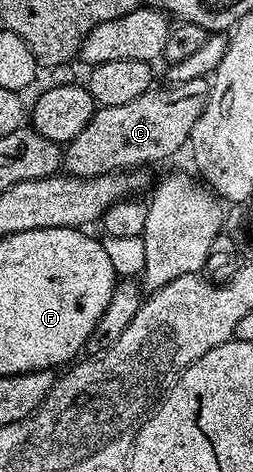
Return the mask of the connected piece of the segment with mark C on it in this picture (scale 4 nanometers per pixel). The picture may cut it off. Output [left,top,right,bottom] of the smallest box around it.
[64,78,211,176]

